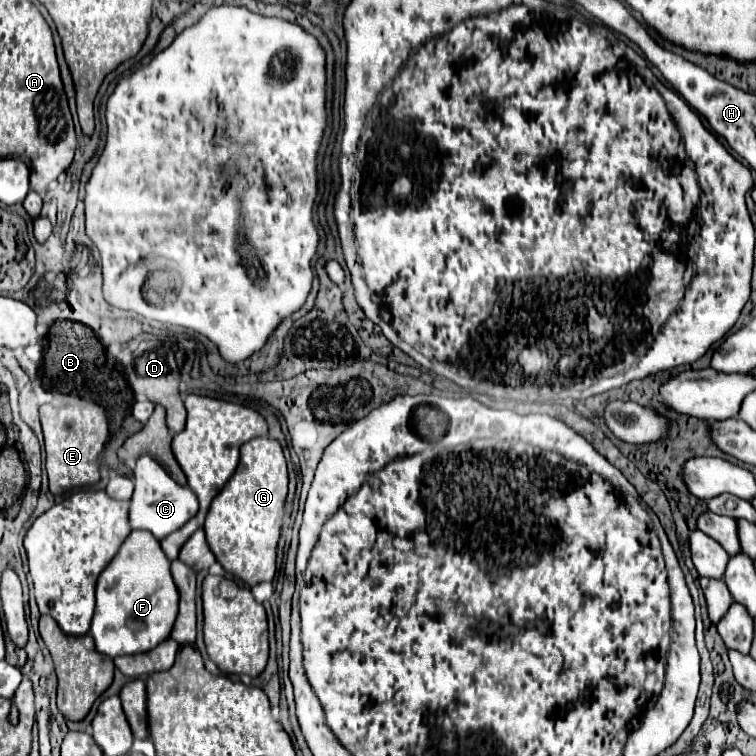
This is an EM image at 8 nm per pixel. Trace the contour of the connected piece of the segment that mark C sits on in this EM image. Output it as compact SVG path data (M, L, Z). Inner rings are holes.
M140 456L134 466L134 496L130 500L130 526L152 532L158 540L182 528L198 512L198 498L188 486L176 484L166 470L152 458Z

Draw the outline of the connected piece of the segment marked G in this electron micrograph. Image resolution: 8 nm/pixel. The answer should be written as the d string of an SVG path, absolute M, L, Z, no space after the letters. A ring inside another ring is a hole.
M254 438L240 448L240 464L206 516L206 540L222 568L248 586L270 582L276 574L276 548L282 530L288 472L282 446L274 438Z

